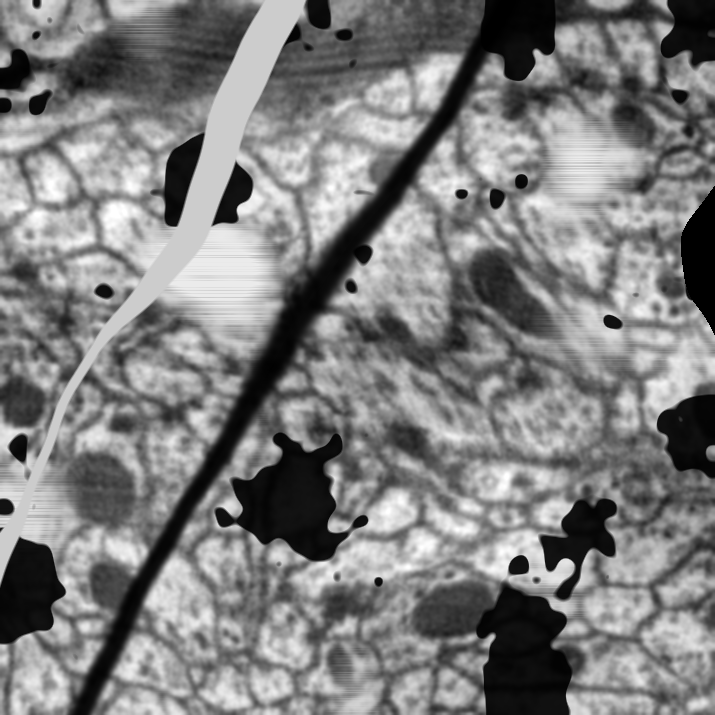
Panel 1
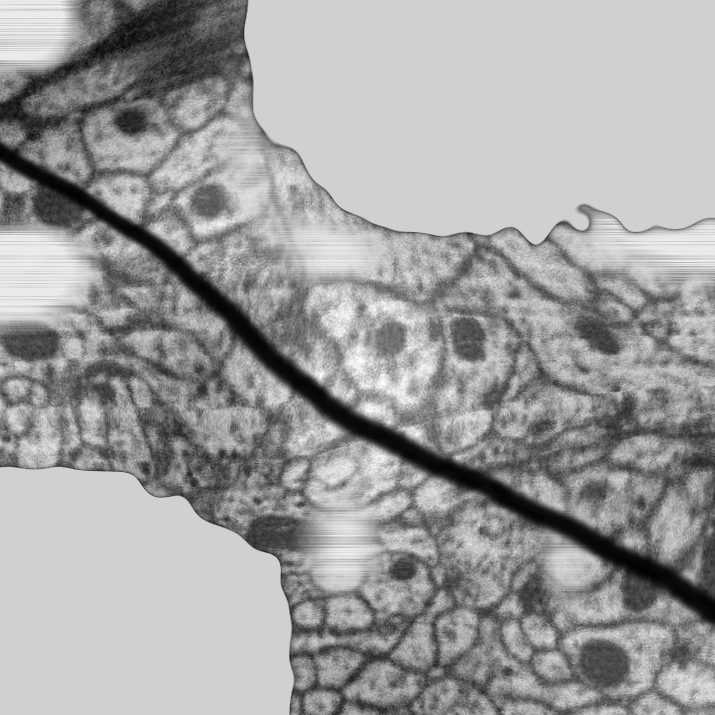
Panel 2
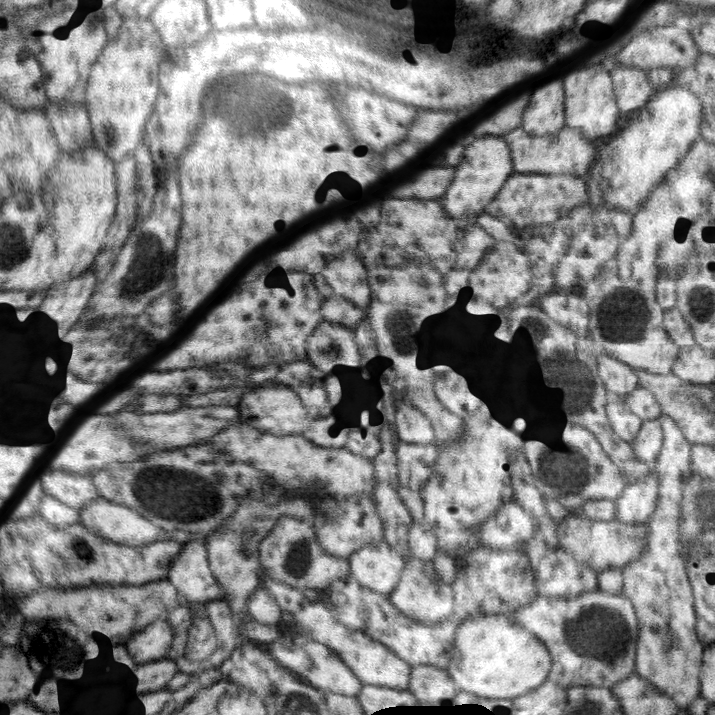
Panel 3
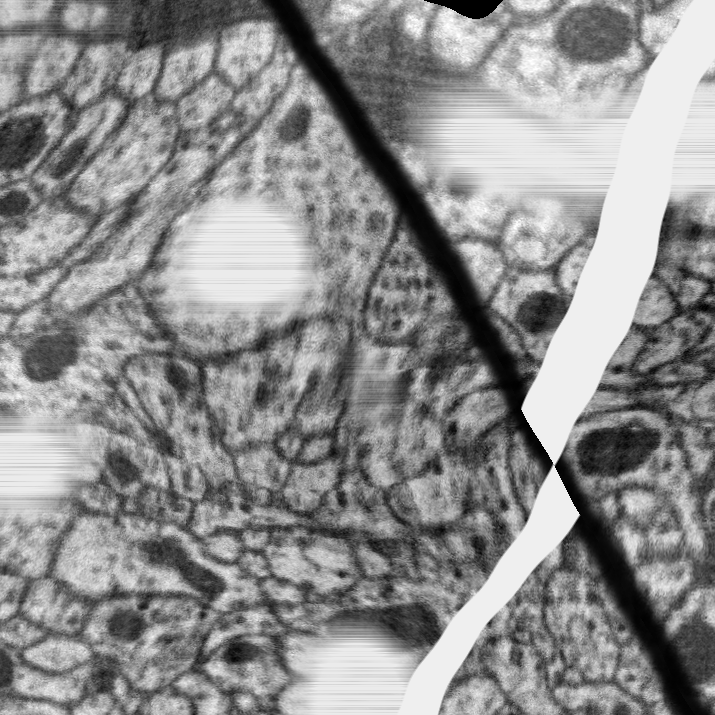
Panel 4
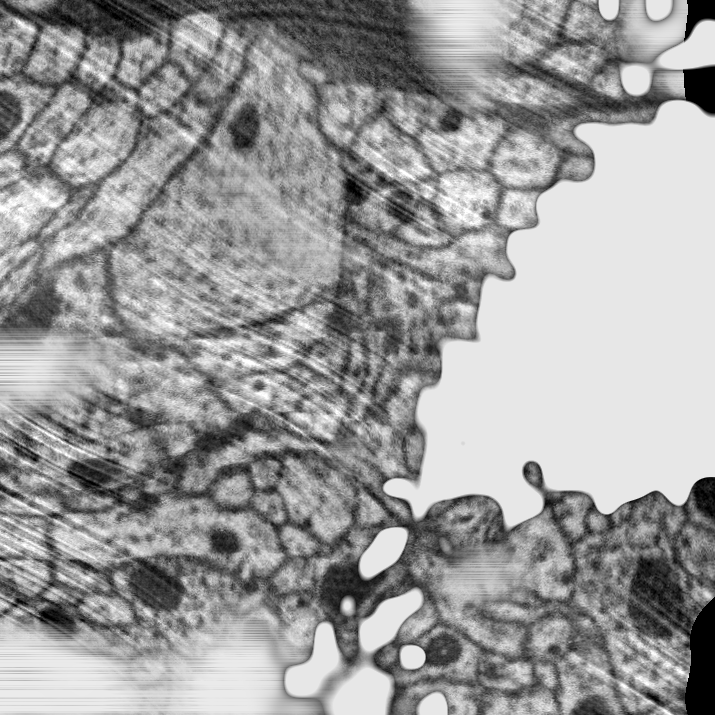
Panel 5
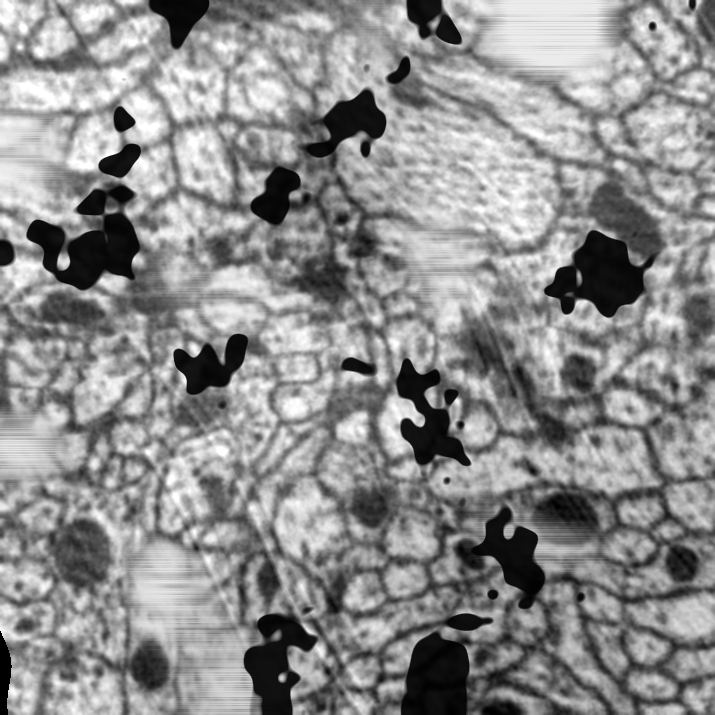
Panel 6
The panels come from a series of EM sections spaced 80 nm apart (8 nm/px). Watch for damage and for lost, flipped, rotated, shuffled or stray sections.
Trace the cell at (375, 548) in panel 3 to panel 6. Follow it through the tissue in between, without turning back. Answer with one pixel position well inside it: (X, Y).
(403, 578)

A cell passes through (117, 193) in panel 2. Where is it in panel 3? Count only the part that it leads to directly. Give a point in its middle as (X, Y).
(486, 167)

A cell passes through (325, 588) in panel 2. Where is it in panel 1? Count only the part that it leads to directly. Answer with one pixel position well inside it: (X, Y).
(283, 637)

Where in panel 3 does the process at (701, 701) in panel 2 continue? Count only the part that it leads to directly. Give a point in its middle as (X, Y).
(8, 680)

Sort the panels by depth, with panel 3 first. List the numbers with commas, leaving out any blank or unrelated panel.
3, 1, 6, 5, 4, 2

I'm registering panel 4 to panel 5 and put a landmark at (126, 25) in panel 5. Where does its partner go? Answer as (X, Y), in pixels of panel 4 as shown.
(168, 33)

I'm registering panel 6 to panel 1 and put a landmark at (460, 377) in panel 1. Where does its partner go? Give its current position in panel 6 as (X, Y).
(540, 273)

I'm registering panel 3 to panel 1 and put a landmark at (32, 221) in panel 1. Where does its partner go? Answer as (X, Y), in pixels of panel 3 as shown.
(575, 139)

